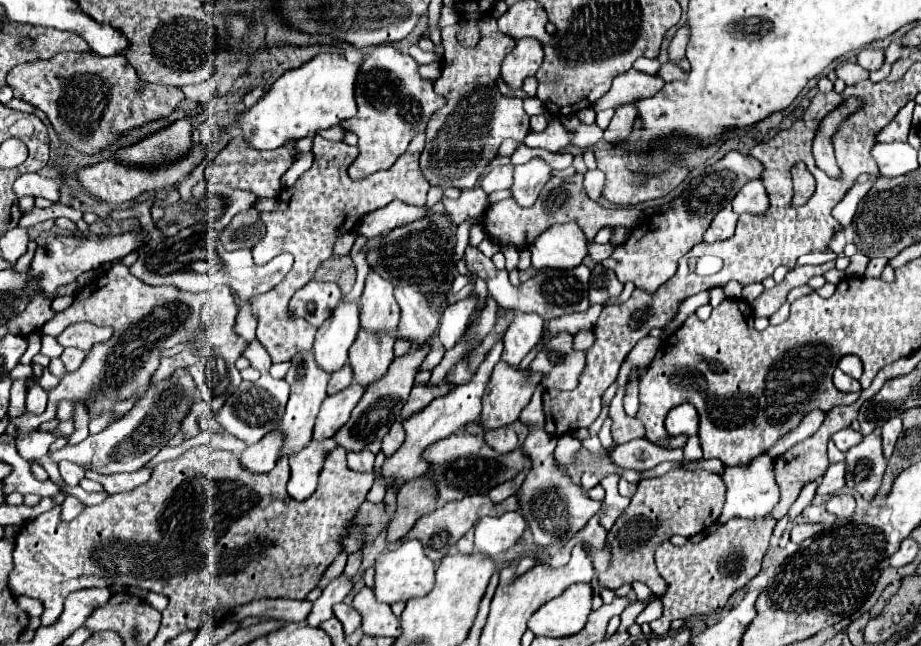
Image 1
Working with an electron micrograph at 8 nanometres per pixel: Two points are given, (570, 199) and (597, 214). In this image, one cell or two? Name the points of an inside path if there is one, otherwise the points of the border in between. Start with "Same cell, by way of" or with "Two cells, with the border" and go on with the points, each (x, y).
Same cell, by way of (575, 211)

